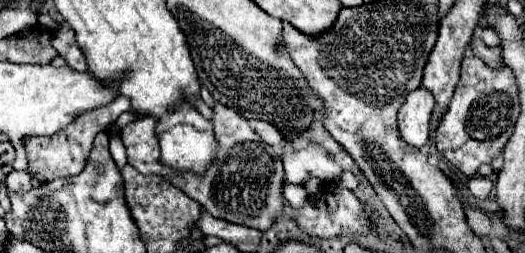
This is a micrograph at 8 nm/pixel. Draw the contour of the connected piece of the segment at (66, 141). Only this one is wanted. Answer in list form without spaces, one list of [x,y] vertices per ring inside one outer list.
[[[119,95],[111,105],[105,105],[101,109],[93,109],[93,111],[77,117],[73,123],[69,123],[65,129],[61,129],[55,135],[23,139],[25,151],[29,155],[29,173],[39,181],[51,181],[51,179],[57,179],[57,177],[69,177],[69,175],[81,173],[81,169],[85,167],[87,155],[93,147],[95,135],[101,133],[101,131],[107,131],[117,121],[117,117],[123,111],[129,111],[129,109],[131,109],[129,99]]]

